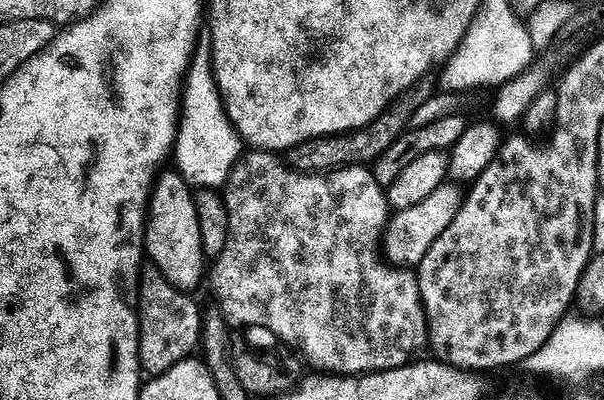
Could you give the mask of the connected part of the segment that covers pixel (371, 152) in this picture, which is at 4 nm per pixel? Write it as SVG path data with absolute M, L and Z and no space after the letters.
M423 79L413 89L406 90L400 99L389 105L371 125L363 129L355 129L352 133L339 133L332 137L317 137L311 141L305 141L289 150L288 164L291 169L297 169L300 173L328 173L332 169L340 169L347 165L373 166L381 162L384 154L391 152L394 145L402 137L402 132L407 132L413 113L423 104L431 94L435 92L435 82Z

